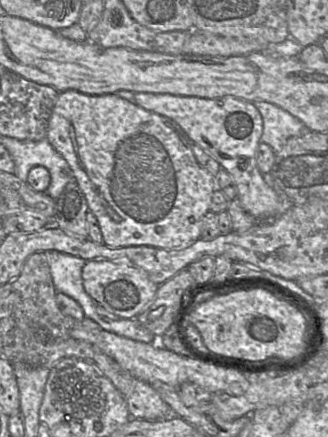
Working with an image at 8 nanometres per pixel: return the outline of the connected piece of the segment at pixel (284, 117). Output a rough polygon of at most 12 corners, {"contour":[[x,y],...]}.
{"contour":[[250,101],[263,120],[260,142],[275,154],[301,135],[302,121],[277,105]]}

